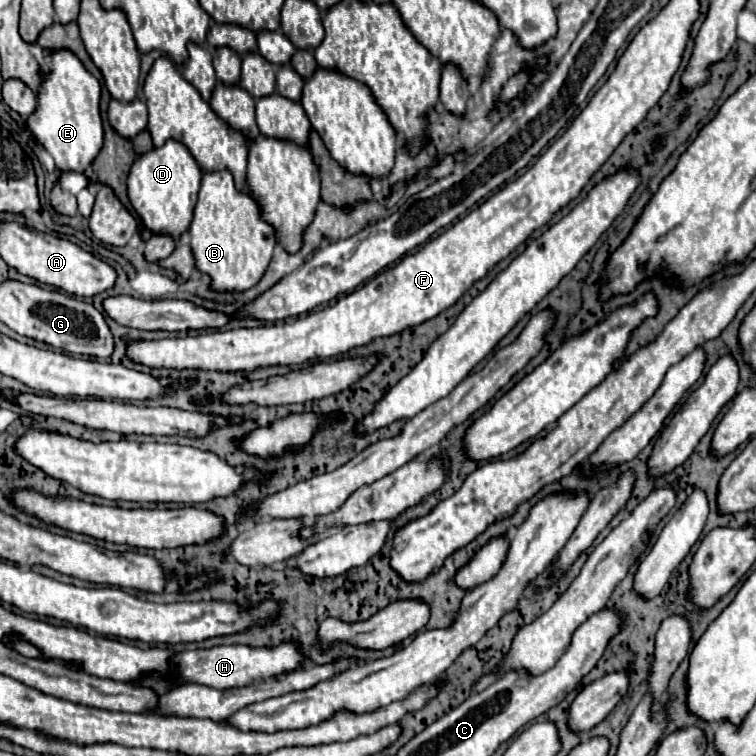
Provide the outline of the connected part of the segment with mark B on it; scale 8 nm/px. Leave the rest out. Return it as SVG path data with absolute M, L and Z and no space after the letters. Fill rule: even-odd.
M228 170L220 172L208 172L202 178L198 202L194 208L194 220L190 224L190 248L194 256L194 266L210 276L210 290L216 292L244 292L260 282L264 276L268 262L272 258L272 250L276 244L274 228L260 220L258 204L250 198L248 190L238 192L232 180L232 174Z

